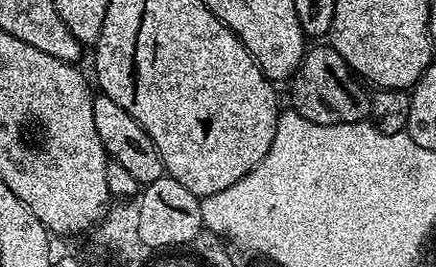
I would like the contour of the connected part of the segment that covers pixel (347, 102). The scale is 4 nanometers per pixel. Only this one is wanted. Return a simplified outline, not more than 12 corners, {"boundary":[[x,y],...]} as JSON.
{"boundary":[[330,45],[305,50],[291,110],[318,125],[362,123],[365,84]]}

